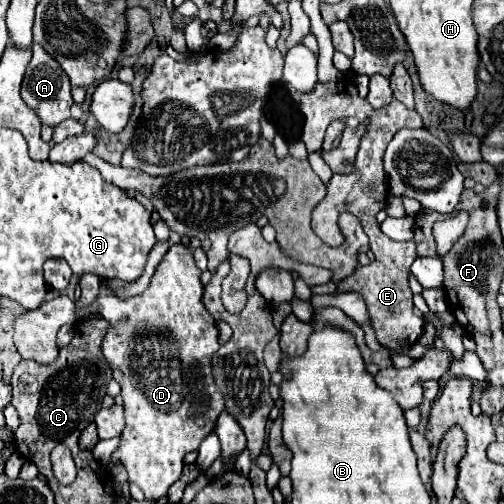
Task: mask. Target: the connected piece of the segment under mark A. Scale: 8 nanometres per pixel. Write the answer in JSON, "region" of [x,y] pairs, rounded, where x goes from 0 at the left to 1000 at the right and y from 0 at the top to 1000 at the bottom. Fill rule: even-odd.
{"region":[[[63,89],[63,101],[67,101],[67,109],[63,109],[63,121],[44,157],[40,188],[44,188],[48,204],[56,212],[63,212],[63,220],[71,220],[83,248],[111,252],[115,244],[123,244],[127,236],[139,232],[139,212],[147,208],[143,188],[139,188],[139,157],[135,157],[135,149],[127,149],[127,141],[111,125],[111,117],[103,117],[79,89]]]}

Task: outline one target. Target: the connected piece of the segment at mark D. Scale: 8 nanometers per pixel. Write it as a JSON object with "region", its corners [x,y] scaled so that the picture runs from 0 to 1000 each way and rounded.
{"region":[[[353,482],[333,494],[286,581],[238,593],[222,585],[222,573],[214,573],[202,554],[190,589],[198,625],[218,641],[202,677],[202,696],[226,736],[226,752],[242,764],[238,784],[250,815],[250,847],[214,927],[226,927],[230,919],[246,923],[254,950],[286,974],[294,994],[317,990],[333,978],[337,962],[353,954],[365,931],[365,903],[389,895],[401,871],[425,855],[429,831],[444,812],[444,784],[437,784],[421,752],[421,708],[437,688],[433,653],[425,629],[401,601],[401,581],[405,565],[397,562],[397,534],[385,522],[381,494]]]}

